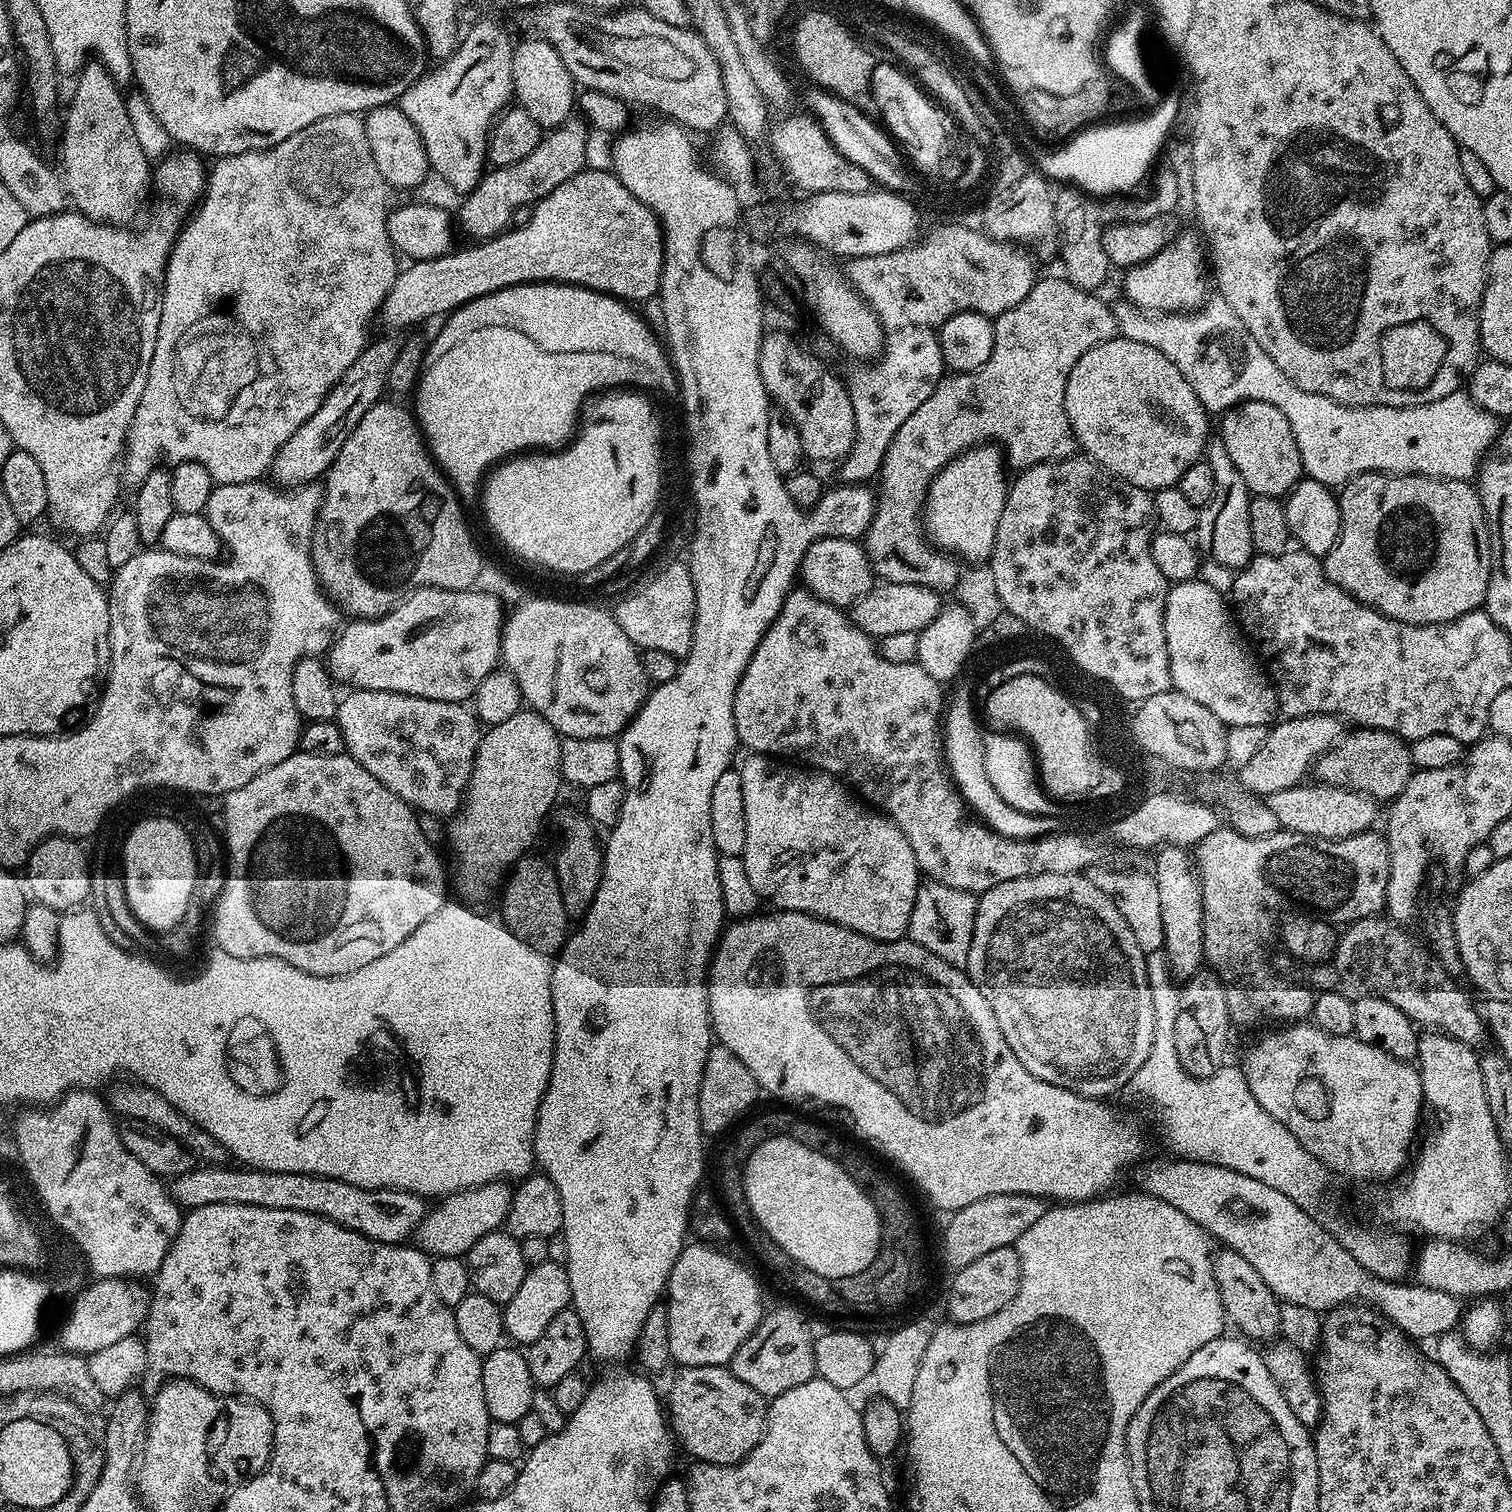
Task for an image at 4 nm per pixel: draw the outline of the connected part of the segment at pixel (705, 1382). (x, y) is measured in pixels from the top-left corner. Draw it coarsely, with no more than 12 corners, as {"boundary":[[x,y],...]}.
{"boundary":[[681,1367],[666,1420],[705,1464],[745,1460],[769,1401],[731,1367]]}

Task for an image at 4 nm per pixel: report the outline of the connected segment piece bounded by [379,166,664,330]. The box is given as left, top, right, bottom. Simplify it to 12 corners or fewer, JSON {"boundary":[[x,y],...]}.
{"boundary":[[585,167],[528,224],[401,267],[400,330],[517,284],[653,299],[660,219]]}

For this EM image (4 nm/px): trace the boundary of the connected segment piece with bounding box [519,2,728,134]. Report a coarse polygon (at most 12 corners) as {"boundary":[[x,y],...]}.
{"boundary":[[639,6],[519,13],[581,89],[728,120],[718,58]]}

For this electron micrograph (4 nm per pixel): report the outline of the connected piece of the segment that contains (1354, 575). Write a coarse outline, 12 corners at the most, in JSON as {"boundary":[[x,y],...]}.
{"boundary":[[1364,472],[1324,573],[1407,624],[1477,611],[1494,536],[1466,480]]}

